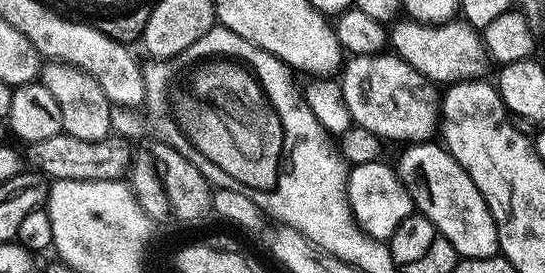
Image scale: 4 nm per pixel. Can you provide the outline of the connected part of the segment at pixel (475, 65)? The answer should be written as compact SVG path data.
M399 19L389 31L394 56L400 57L417 71L436 83L473 81L484 76L489 64L489 54L480 30L462 19L452 19L441 25L424 25L421 21Z

